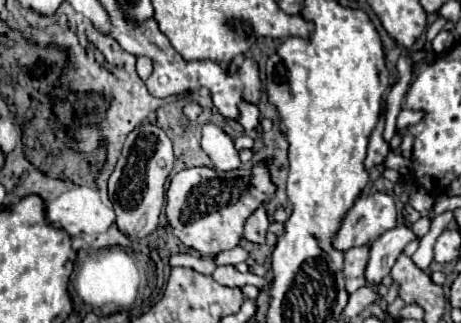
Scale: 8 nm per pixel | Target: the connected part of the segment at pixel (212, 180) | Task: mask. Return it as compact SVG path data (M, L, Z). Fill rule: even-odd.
M267 159L243 163L233 171L217 171L203 165L189 167L171 177L165 215L173 233L183 245L193 247L201 253L201 257L215 257L221 251L237 247L247 217L265 201L269 201L275 191L277 185L271 179Z

